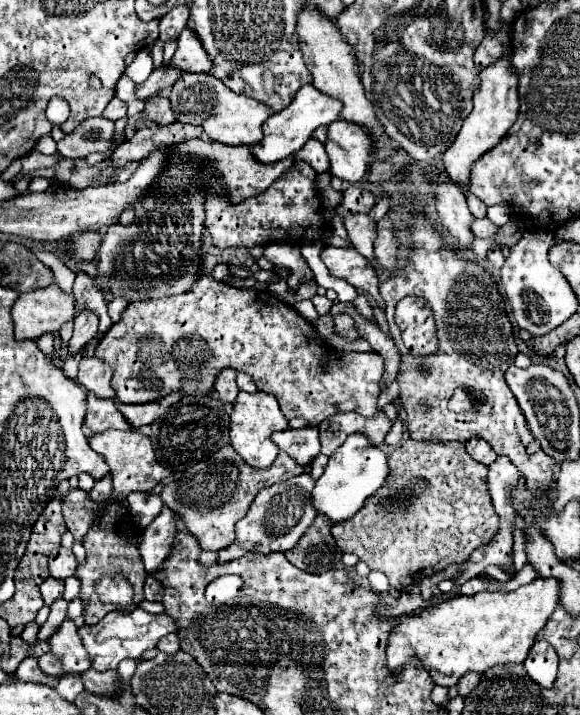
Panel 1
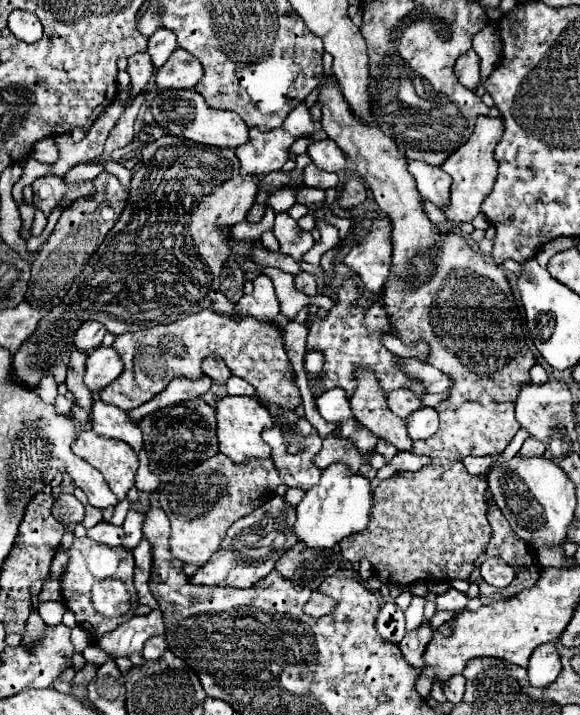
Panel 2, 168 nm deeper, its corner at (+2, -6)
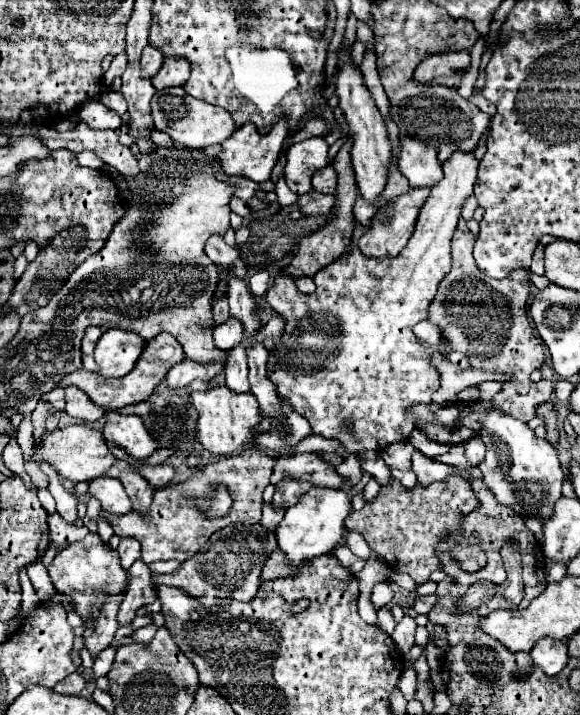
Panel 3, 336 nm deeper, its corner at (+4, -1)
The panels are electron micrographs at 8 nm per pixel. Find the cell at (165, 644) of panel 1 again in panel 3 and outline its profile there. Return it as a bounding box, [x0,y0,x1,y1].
[131,625,155,643]

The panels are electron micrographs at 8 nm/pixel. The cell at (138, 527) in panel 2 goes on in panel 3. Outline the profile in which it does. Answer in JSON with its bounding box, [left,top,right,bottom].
[119,539,141,571]

